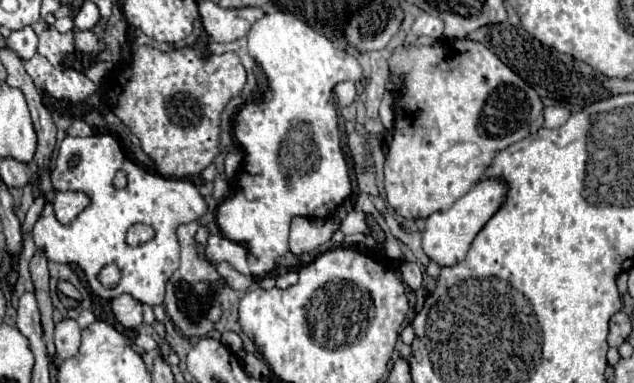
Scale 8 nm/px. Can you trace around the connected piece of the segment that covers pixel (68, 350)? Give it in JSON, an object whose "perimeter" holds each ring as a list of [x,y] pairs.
{"perimeter":[[[62,319],[54,331],[54,343],[58,351],[58,361],[70,359],[80,349],[80,327],[74,319]]]}

